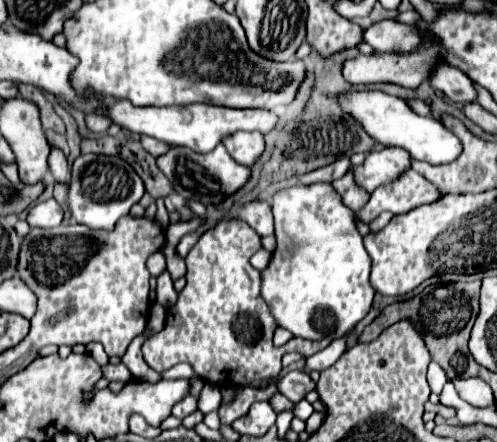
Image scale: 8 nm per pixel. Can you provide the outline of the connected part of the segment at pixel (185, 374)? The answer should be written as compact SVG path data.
M178 364L178 366L172 366L172 368L164 370L160 376L162 378L194 378L196 374L188 364Z

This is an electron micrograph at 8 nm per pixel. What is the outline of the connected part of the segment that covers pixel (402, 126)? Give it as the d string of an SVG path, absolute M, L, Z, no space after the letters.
M348 92L340 96L342 108L350 112L364 130L384 146L398 146L404 148L414 160L424 160L430 164L448 164L456 160L462 152L460 138L452 134L440 120L430 116L418 116L404 100L384 94L384 92Z

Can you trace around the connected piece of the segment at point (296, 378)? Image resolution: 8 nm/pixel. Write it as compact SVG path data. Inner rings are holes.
M294 370L294 372L288 372L286 376L282 376L278 380L278 390L292 402L298 402L302 398L306 398L308 392L316 390L316 382L310 378L308 372L302 372L302 370Z

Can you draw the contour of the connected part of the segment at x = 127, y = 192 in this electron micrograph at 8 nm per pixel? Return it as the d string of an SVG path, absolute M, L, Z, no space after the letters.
M80 154L72 164L72 180L68 190L70 212L78 224L94 230L112 230L116 222L130 212L130 208L142 198L144 182L134 168L116 156Z

